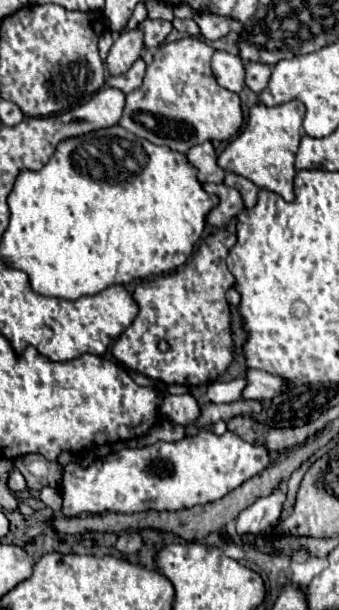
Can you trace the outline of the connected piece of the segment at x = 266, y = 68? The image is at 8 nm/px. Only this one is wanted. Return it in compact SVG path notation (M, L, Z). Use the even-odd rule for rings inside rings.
M248 63L246 65L246 85L258 95L270 81L272 67L264 63Z

